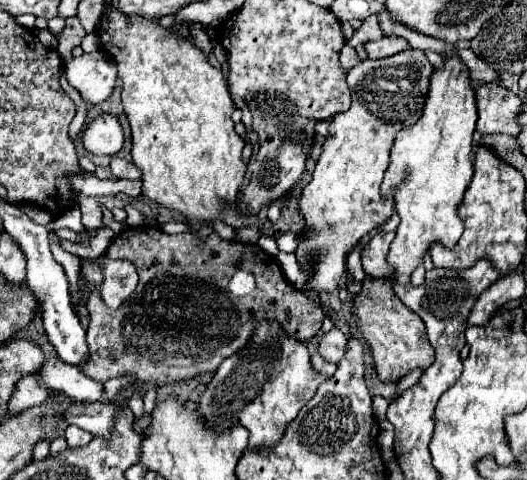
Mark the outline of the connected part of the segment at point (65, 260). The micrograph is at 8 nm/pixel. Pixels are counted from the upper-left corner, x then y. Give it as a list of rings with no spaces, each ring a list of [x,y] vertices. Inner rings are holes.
[[[49,230],[49,244],[51,244],[51,252],[53,252],[53,258],[65,268],[65,274],[67,274],[67,280],[69,280],[69,290],[71,290],[71,302],[73,302],[73,308],[77,310],[79,302],[81,302],[81,290],[77,288],[79,284],[79,268],[81,268],[81,260],[79,256],[73,256],[69,252],[65,252],[61,246],[59,246],[59,236],[55,234],[55,230]]]

